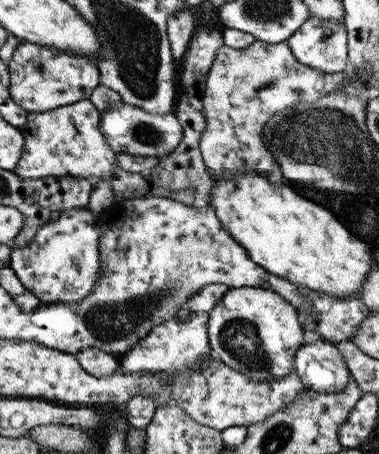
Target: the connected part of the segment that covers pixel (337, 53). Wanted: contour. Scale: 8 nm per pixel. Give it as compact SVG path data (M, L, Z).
M310 16L286 42L297 60L321 72L343 72L347 67L348 29L344 22Z

